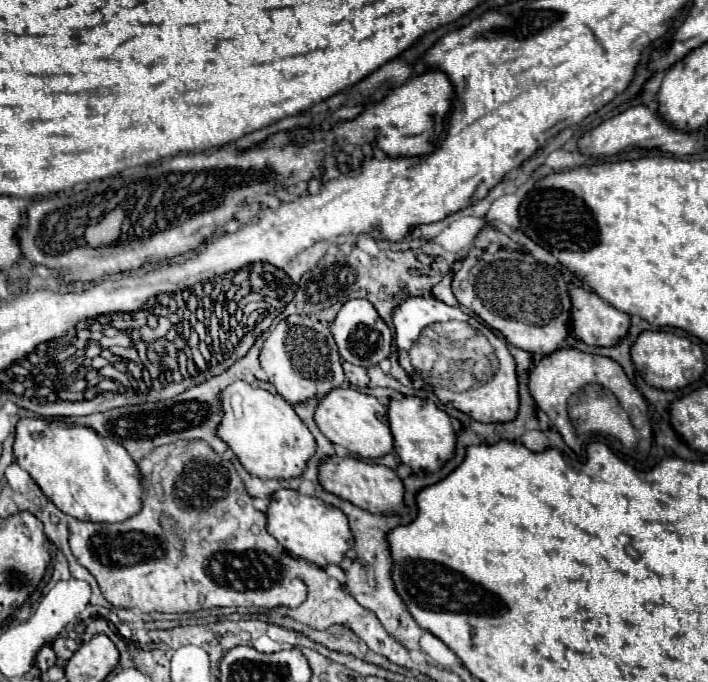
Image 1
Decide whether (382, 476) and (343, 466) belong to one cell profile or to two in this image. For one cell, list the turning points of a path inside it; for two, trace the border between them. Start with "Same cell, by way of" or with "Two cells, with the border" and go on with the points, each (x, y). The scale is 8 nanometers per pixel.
Same cell, by way of (363, 469)

